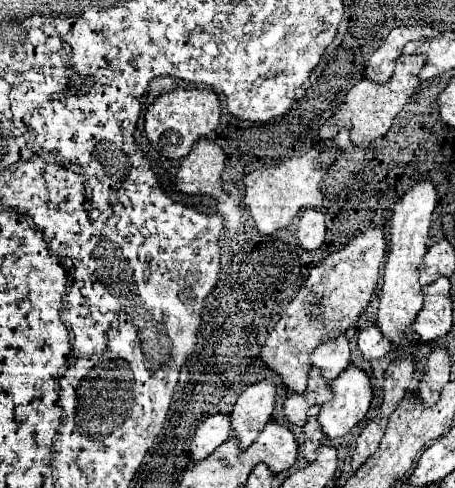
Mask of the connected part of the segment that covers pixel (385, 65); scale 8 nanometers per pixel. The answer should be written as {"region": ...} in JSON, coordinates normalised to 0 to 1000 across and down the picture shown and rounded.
{"region":[[[881,51],[868,55],[846,84],[837,84],[837,92],[820,105],[820,117],[811,121],[802,150],[811,162],[829,166],[829,170],[846,170],[859,162],[864,141],[868,141],[868,125],[877,121],[886,96],[908,84],[908,80],[930,80],[930,76],[956,76],[960,64],[952,64],[943,51]]]}

